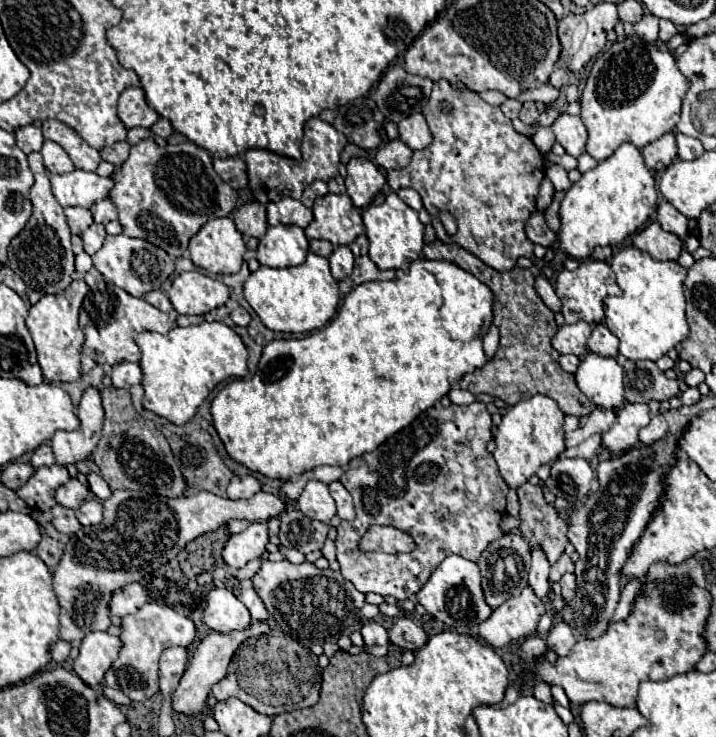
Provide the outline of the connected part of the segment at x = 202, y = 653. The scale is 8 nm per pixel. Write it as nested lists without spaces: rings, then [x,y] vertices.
[[[252,620],[250,626],[246,630],[240,630],[240,632],[228,632],[228,634],[220,634],[220,632],[210,632],[198,646],[198,650],[194,652],[192,660],[188,662],[188,668],[172,696],[172,708],[182,712],[182,714],[198,714],[204,704],[206,704],[206,698],[210,694],[210,688],[222,680],[226,676],[226,668],[234,656],[234,652],[238,650],[238,646],[252,638],[252,636],[260,636],[260,634],[268,634],[270,632],[270,626],[266,622],[258,622],[258,620]]]

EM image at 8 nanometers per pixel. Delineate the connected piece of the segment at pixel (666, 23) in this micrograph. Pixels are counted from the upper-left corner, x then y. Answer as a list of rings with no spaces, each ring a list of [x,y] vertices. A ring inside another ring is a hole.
[[[660,20],[660,40],[662,42],[668,42],[676,34],[678,34],[678,28],[670,20]]]

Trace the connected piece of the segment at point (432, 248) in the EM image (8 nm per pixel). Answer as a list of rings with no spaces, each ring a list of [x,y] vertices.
[[[436,240],[434,244],[424,246],[424,258],[426,260],[446,260],[456,264],[458,268],[474,274],[482,284],[490,286],[494,292],[494,326],[500,330],[500,344],[490,362],[486,362],[482,368],[466,374],[460,380],[460,388],[480,394],[486,392],[490,396],[496,396],[504,400],[508,406],[514,406],[520,400],[528,400],[536,394],[544,394],[552,398],[564,414],[572,416],[588,416],[596,404],[592,404],[584,394],[580,394],[580,388],[576,386],[574,374],[568,374],[560,368],[558,372],[558,352],[552,348],[552,332],[556,332],[556,320],[554,312],[542,302],[534,288],[534,280],[538,276],[536,266],[532,268],[512,268],[508,272],[498,272],[484,262],[480,262],[476,256],[466,252],[460,246],[444,244]]]

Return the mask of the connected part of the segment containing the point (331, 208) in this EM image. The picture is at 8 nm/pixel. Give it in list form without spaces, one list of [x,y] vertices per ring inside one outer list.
[[[326,194],[314,202],[314,220],[304,228],[310,240],[328,240],[334,246],[352,244],[364,234],[360,210],[346,194]]]

